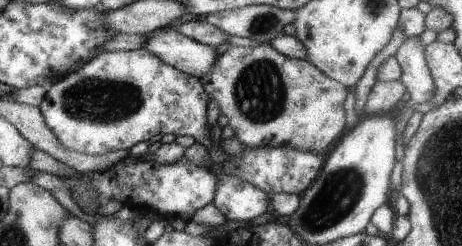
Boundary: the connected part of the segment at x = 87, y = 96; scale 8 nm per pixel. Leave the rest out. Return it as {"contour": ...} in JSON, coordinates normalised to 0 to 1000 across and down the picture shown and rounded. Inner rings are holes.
{"contour":[[[301,195],[286,207],[232,207],[197,232],[193,244],[184,248],[175,268],[171,268],[171,276],[162,280],[160,289],[141,297],[132,317],[128,317],[128,325],[104,350],[100,358],[93,407],[89,407],[89,415],[78,435],[87,447],[97,504],[119,549],[119,561],[126,561],[126,573],[149,610],[190,630],[223,626],[251,610],[277,614],[277,606],[284,602],[284,593],[288,593],[294,577],[305,569],[327,573],[353,545],[374,541],[379,553],[416,553],[420,573],[431,577],[444,598],[459,671],[465,683],[474,683],[474,675],[485,671],[485,659],[491,659],[494,634],[487,626],[481,598],[463,585],[452,549],[446,467],[448,419],[452,402],[455,390],[444,374],[444,366],[439,366],[437,341],[431,333],[431,317],[400,301],[398,293],[366,268],[361,256],[348,252],[340,224],[327,220],[312,195]]]}

